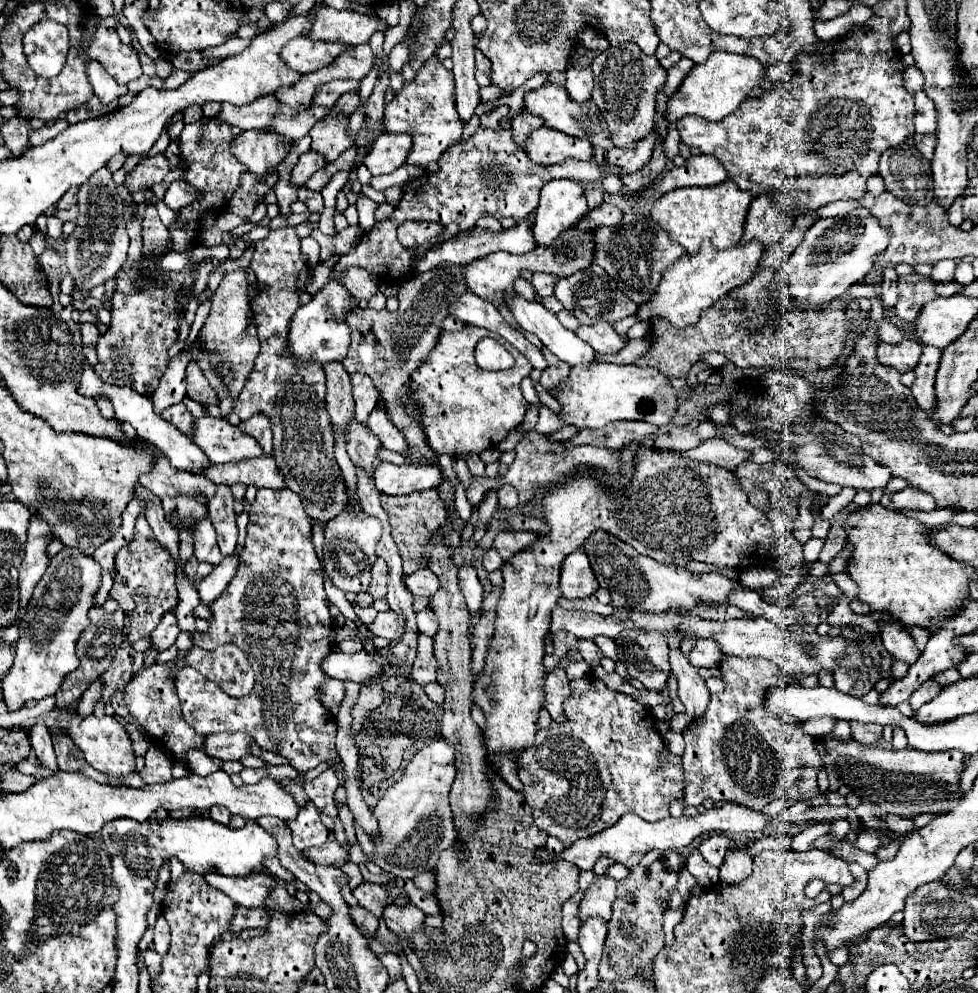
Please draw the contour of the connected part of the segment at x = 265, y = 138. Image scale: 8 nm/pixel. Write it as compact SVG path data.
M243 131L235 137L235 141L231 141L231 151L247 169L263 177L267 169L283 161L289 145L291 141L285 141L281 135Z

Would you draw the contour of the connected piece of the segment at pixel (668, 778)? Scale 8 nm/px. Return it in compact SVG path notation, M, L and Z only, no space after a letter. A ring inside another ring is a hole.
M593 675L571 681L571 695L563 707L565 721L553 721L547 729L539 729L535 743L517 753L517 775L523 783L523 797L533 811L535 825L557 837L563 845L573 845L577 839L611 827L625 813L635 813L651 823L665 819L669 815L669 801L683 797L685 781L679 757L669 757L671 761L663 769L655 767L657 755L665 751L665 743L655 731L651 711L633 697L607 689L605 683Z

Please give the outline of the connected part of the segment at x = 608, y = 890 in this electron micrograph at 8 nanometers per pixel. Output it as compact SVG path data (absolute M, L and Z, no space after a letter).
M599 875L597 881L585 891L583 901L579 903L581 923L591 917L601 917L605 923L611 919L611 903L615 901L615 879Z

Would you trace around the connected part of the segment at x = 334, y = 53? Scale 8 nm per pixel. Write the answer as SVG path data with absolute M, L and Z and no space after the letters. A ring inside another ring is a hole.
M297 37L283 47L281 57L291 69L299 73L309 73L321 69L323 65L331 65L331 61L335 61L335 57L339 57L339 53L345 53L347 49L351 47L339 41L329 43L329 41L315 41L309 37Z

